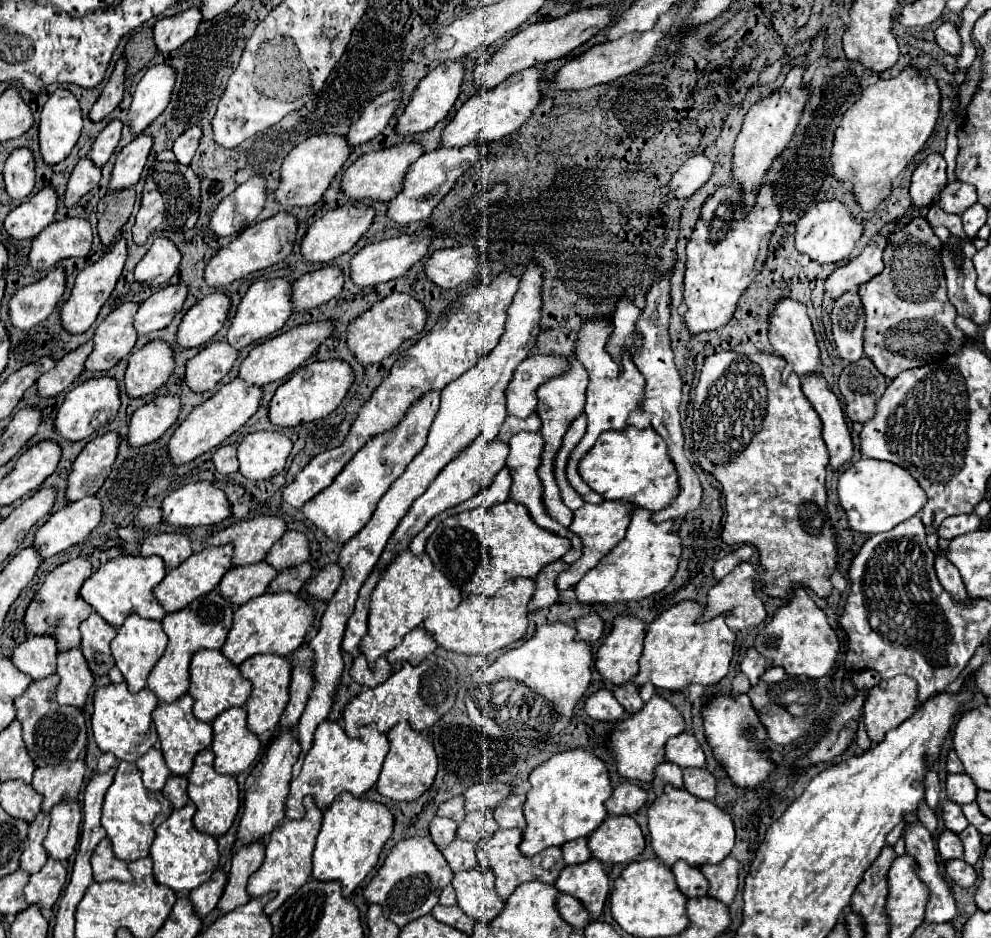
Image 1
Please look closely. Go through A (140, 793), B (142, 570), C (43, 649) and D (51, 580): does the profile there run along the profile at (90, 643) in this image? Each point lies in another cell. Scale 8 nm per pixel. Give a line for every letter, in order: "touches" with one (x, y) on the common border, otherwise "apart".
A: apart
B: touches (104, 619)
C: apart
D: touches (80, 631)

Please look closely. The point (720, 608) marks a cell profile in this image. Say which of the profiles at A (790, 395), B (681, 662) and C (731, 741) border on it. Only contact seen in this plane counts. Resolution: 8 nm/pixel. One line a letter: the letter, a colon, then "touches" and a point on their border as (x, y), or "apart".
A: touches (758, 575)
B: touches (714, 617)
C: apart

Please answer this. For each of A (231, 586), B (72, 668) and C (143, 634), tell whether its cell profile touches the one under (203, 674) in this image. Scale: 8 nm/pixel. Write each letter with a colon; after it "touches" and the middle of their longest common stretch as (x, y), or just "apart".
A: apart
B: apart
C: apart

